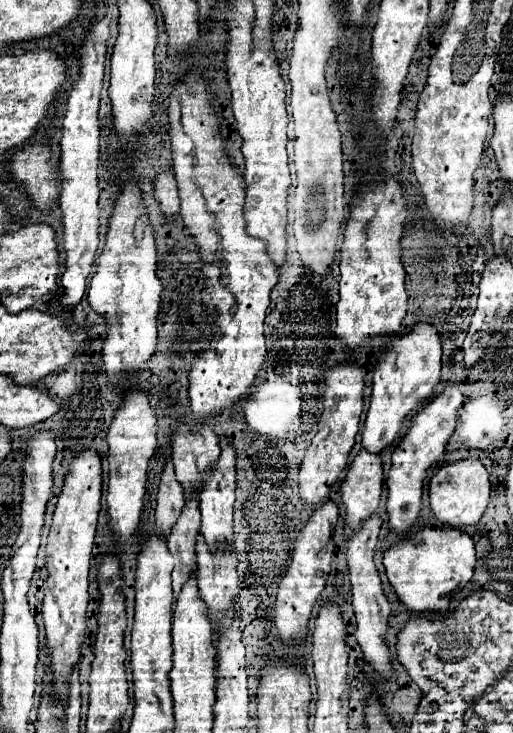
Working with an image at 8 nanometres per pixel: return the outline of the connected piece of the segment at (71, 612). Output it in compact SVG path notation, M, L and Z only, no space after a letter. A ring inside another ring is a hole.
M84 449L70 463L62 493L58 497L54 519L46 545L46 583L44 583L44 603L42 617L46 625L46 639L52 659L52 675L56 687L56 699L66 699L68 675L80 657L80 649L86 637L86 605L88 605L88 571L90 555L94 545L96 521L100 511L102 495L102 465L100 455L92 449Z

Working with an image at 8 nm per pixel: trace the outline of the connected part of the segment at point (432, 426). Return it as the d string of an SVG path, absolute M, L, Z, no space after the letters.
M446 387L422 411L418 411L412 417L410 429L394 449L392 469L388 473L388 517L390 517L390 529L394 533L408 531L416 521L422 501L422 481L426 479L428 469L442 459L446 443L454 433L456 411L460 405L462 405L462 393L458 391L458 387Z

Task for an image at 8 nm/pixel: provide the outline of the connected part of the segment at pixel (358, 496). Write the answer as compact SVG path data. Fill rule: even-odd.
M362 449L354 457L346 473L346 479L340 485L342 501L346 505L346 529L344 529L346 537L356 533L364 517L368 517L378 509L382 483L384 483L384 469L380 455Z

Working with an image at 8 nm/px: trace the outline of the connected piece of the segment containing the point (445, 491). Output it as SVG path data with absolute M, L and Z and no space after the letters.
M472 457L440 467L432 475L430 485L428 485L430 507L436 515L436 519L444 527L470 527L470 525L478 523L482 513L486 511L490 493L492 493L492 485L488 479L488 471L478 459L472 459Z

